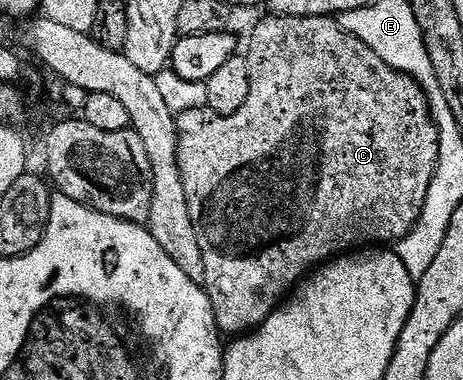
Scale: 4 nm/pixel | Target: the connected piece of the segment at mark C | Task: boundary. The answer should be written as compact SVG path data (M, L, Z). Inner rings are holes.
M266 16L255 26L251 34L251 47L245 51L249 64L251 87L249 100L241 112L222 118L206 108L193 108L178 115L175 131L179 134L179 172L189 200L189 216L197 232L197 244L201 244L201 256L205 260L205 276L202 285L211 298L215 323L224 335L242 336L259 326L275 307L311 273L332 258L356 248L372 244L397 244L407 237L417 224L429 196L429 184L439 163L439 129L431 116L426 93L408 74L397 72L369 48L357 36L346 34L334 17L280 18Z

